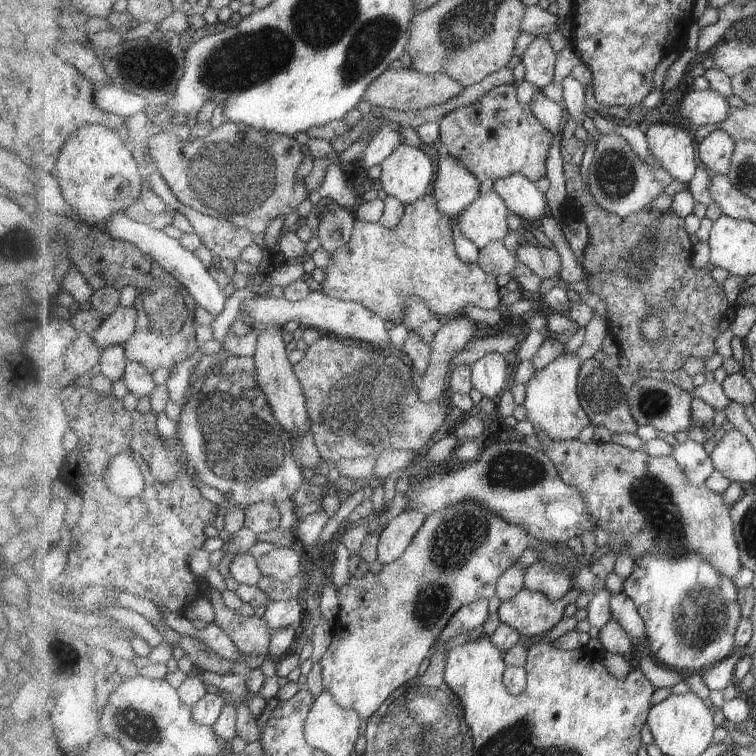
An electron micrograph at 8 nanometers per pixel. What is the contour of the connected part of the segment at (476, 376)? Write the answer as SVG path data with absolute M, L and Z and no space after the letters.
M500 353L483 356L472 368L472 384L483 397L497 401L509 382L509 364Z

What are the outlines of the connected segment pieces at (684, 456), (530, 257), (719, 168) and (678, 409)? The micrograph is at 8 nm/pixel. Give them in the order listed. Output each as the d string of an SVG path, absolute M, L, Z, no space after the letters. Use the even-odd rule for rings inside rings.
M691 438L685 442L677 442L672 456L687 472L690 482L694 485L705 485L705 482L709 482L709 476L716 472L712 457L705 450L705 446Z
M526 242L519 246L516 254L519 262L531 268L541 278L553 277L562 270L561 256L554 247L545 248Z
M722 129L715 130L699 142L700 160L717 175L729 175L736 151L736 141Z
M641 375L633 384L629 392L628 402L632 409L633 417L639 425L652 425L658 431L672 435L679 431L692 429L692 401L694 397L691 392L676 386L665 380L653 380Z

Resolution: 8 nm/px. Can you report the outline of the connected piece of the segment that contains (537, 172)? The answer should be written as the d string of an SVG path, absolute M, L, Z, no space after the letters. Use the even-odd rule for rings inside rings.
M512 81L494 87L467 107L451 111L439 124L440 140L447 148L448 155L461 162L480 182L487 179L495 182L517 173L538 182L548 175L548 157L551 148L555 146L556 137L537 119L529 103L518 100L517 84Z

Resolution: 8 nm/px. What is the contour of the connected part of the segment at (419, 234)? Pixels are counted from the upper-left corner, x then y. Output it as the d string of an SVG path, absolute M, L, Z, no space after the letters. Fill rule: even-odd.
M431 193L407 205L406 214L396 228L387 229L380 223L357 220L349 243L330 254L329 265L324 270L325 280L320 284L321 291L338 300L361 302L394 326L404 322L406 303L413 297L421 298L444 321L463 316L467 306L499 309L502 298L497 278L492 273L485 273L478 263L461 260L456 252L454 226L455 222L440 212L438 201Z

